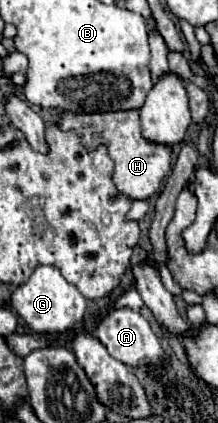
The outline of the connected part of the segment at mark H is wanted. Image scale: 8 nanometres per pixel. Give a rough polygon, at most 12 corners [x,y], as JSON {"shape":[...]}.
{"shape":[[138,111],[58,119],[86,149],[104,145],[126,199],[154,197],[172,149],[140,135]]}

